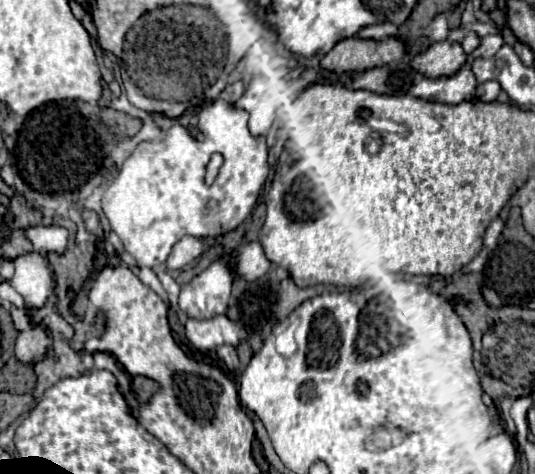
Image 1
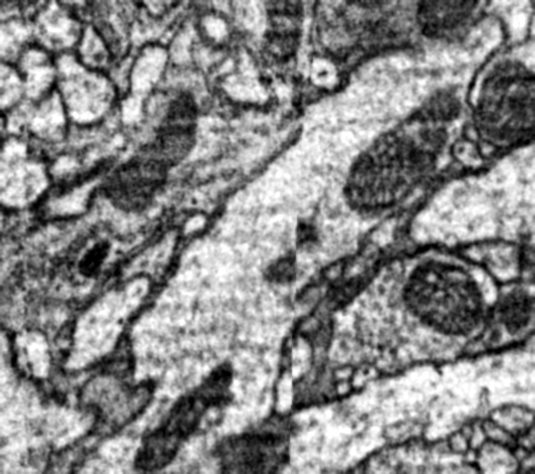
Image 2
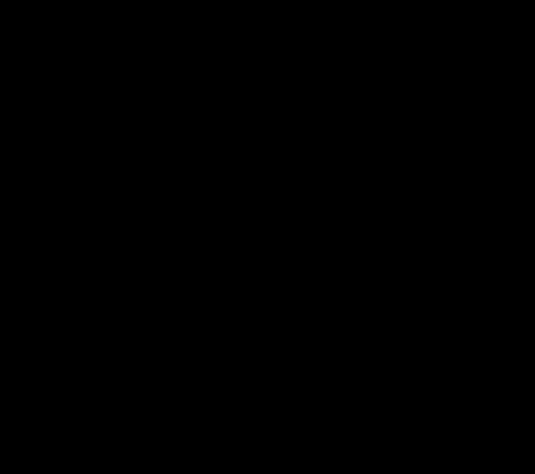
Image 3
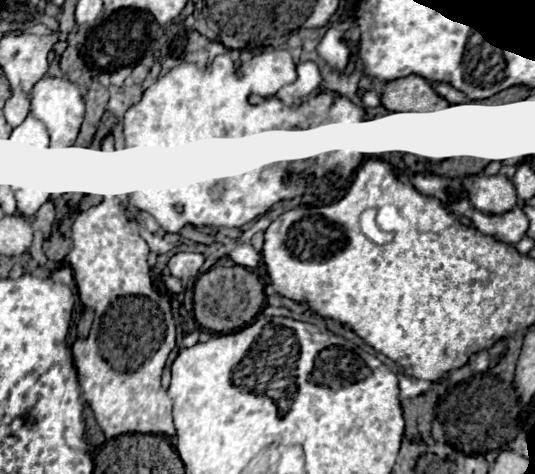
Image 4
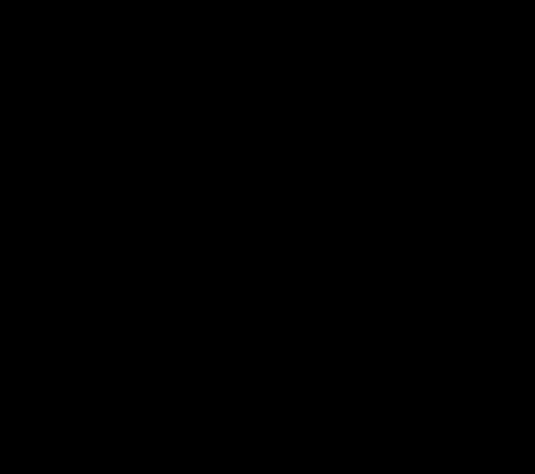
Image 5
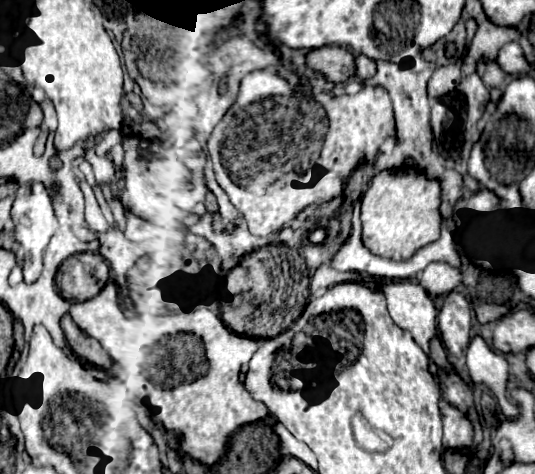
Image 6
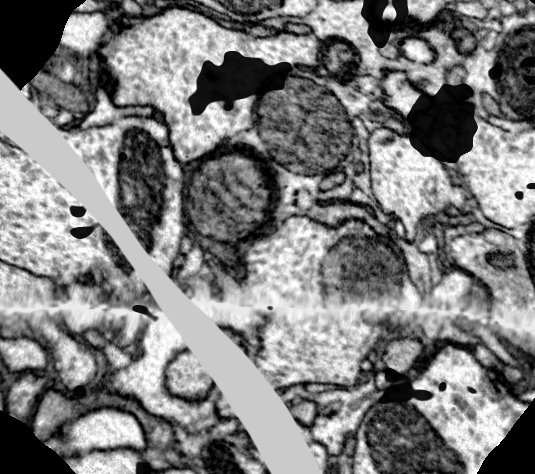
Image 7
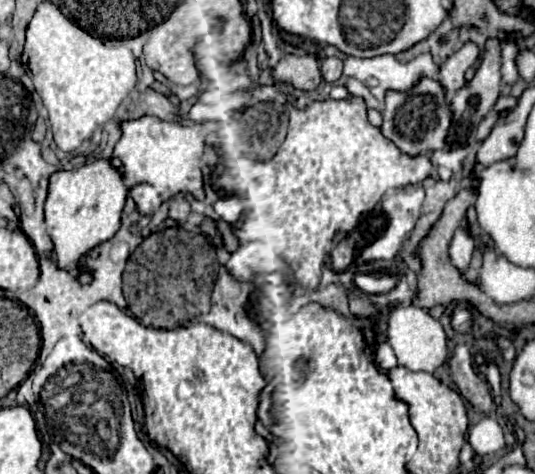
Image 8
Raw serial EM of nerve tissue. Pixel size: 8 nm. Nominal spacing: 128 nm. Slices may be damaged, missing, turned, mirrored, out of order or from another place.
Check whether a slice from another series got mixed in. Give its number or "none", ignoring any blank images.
2

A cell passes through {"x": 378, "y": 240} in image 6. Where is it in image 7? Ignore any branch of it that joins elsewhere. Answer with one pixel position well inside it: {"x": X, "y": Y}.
{"x": 189, "y": 375}

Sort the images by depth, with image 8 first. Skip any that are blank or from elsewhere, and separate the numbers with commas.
8, 7, 6, 4, 1

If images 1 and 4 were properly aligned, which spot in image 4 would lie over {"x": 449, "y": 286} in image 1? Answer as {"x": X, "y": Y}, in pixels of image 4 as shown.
{"x": 417, "y": 388}

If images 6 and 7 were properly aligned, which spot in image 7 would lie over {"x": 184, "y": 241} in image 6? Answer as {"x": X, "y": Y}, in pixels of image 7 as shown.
{"x": 328, "y": 149}

